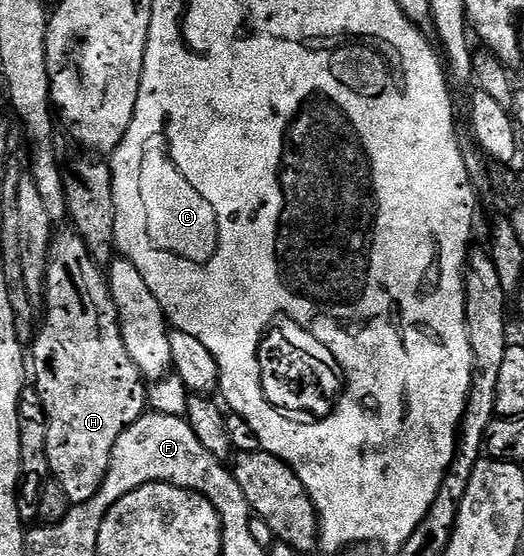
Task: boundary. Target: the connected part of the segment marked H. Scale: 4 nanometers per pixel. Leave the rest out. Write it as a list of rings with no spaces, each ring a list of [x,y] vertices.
[[[70,234],[70,236],[58,235],[54,239],[53,247],[49,249],[49,269],[45,279],[44,308],[45,325],[42,326],[41,333],[38,334],[37,341],[33,344],[33,352],[31,348],[31,384],[33,380],[34,386],[37,387],[37,396],[41,399],[42,406],[45,407],[45,460],[49,463],[50,473],[48,475],[59,482],[59,486],[67,494],[70,505],[82,504],[91,498],[95,498],[99,486],[103,486],[103,478],[107,474],[111,462],[111,450],[115,446],[119,434],[123,434],[123,430],[134,424],[146,411],[147,384],[141,372],[131,360],[130,355],[127,354],[127,348],[121,337],[121,319],[117,317],[117,307],[109,289],[106,273],[103,271],[102,265],[96,264],[91,258],[91,254],[81,236],[76,234]]]

